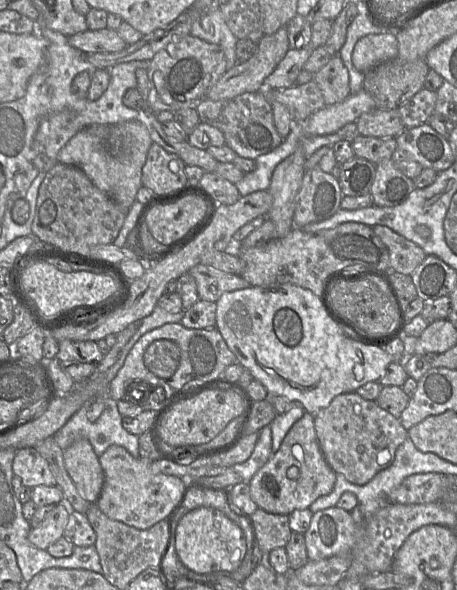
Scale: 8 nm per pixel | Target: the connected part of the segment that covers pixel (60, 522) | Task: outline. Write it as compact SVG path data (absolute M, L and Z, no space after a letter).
M62 501L56 504L39 525L31 528L28 534L29 541L35 547L46 550L63 537L70 512L70 508Z

